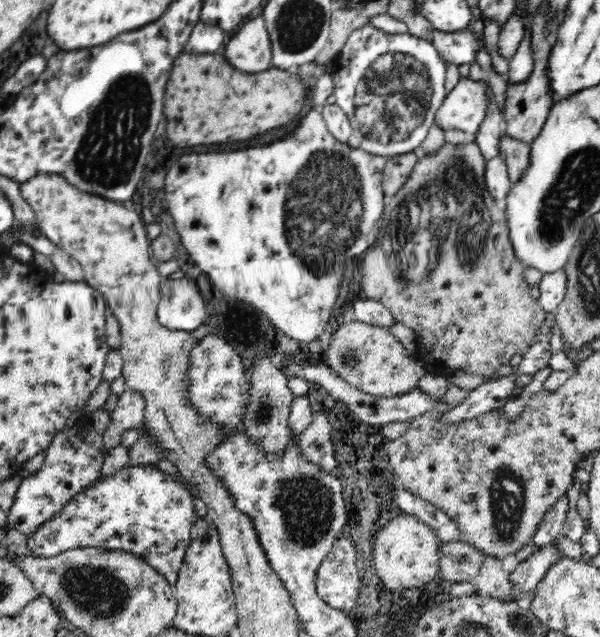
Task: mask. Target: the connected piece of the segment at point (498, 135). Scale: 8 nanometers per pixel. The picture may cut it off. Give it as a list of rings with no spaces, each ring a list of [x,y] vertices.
[[[489,88],[490,103],[488,116],[484,120],[484,125],[476,134],[475,143],[480,147],[483,157],[488,161],[496,158],[501,153],[500,144],[505,133],[505,126],[498,115],[497,104],[492,90]]]

